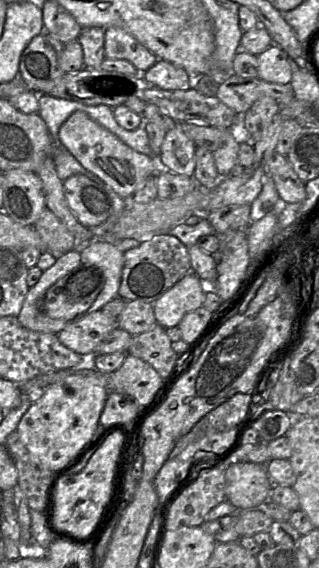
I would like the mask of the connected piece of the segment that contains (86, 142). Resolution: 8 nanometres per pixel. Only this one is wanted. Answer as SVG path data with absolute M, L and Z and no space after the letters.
M75 111L67 118L59 129L58 137L87 171L96 175L123 199L132 197L150 176L156 175L161 169L156 157L135 151L83 111Z

